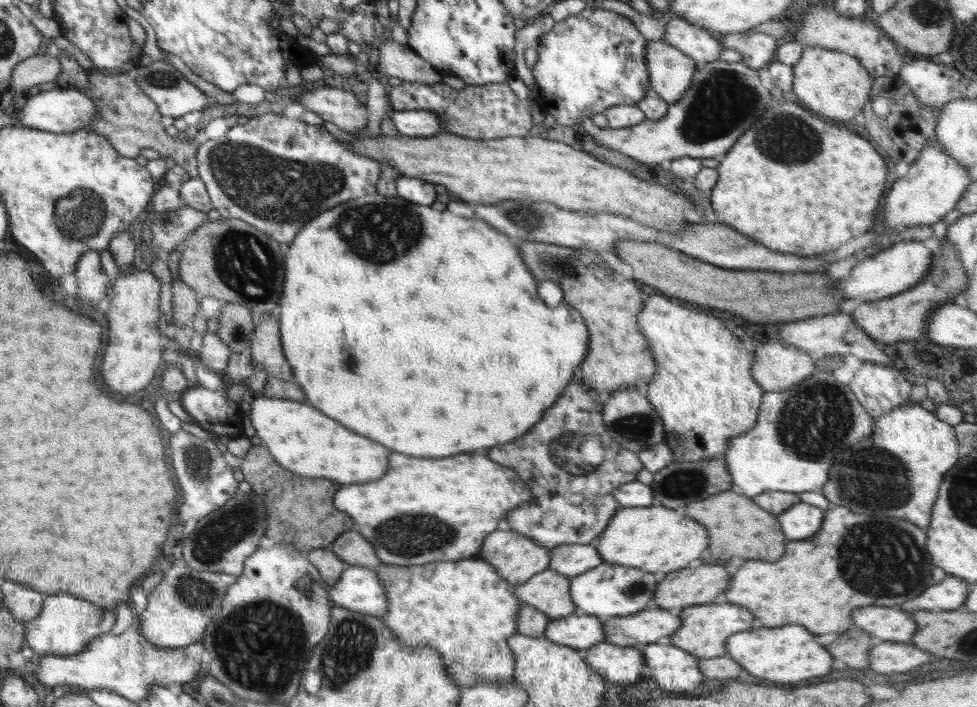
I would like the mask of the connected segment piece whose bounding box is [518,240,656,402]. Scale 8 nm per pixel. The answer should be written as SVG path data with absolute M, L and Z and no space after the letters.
M526 240L518 246L518 253L538 282L550 280L558 284L564 293L562 301L572 305L584 317L590 333L589 352L580 364L584 385L596 389L602 402L606 402L616 391L631 386L644 389L647 383L652 382L656 361L650 343L636 325L636 318L645 302L638 281L614 272L596 251L586 247L572 248Z

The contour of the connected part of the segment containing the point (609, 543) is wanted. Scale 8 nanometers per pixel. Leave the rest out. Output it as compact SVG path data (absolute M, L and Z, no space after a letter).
M622 507L601 533L602 537L594 547L605 563L641 568L663 576L688 567L708 548L708 530L702 523L686 516L684 508Z

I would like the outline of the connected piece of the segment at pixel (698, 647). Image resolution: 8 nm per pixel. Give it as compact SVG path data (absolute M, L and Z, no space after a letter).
M710 603L705 605L688 606L680 610L682 626L674 634L665 639L668 644L696 655L700 659L722 656L726 653L726 642L732 634L750 631L757 627L758 622L751 610L732 603Z

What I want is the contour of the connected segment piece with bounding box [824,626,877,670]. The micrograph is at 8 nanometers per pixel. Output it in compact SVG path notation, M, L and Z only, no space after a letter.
M856 626L851 628L852 630L839 634L836 640L832 640L824 648L832 654L838 666L848 664L850 668L863 670L868 667L868 650L874 647L877 641L864 630Z

